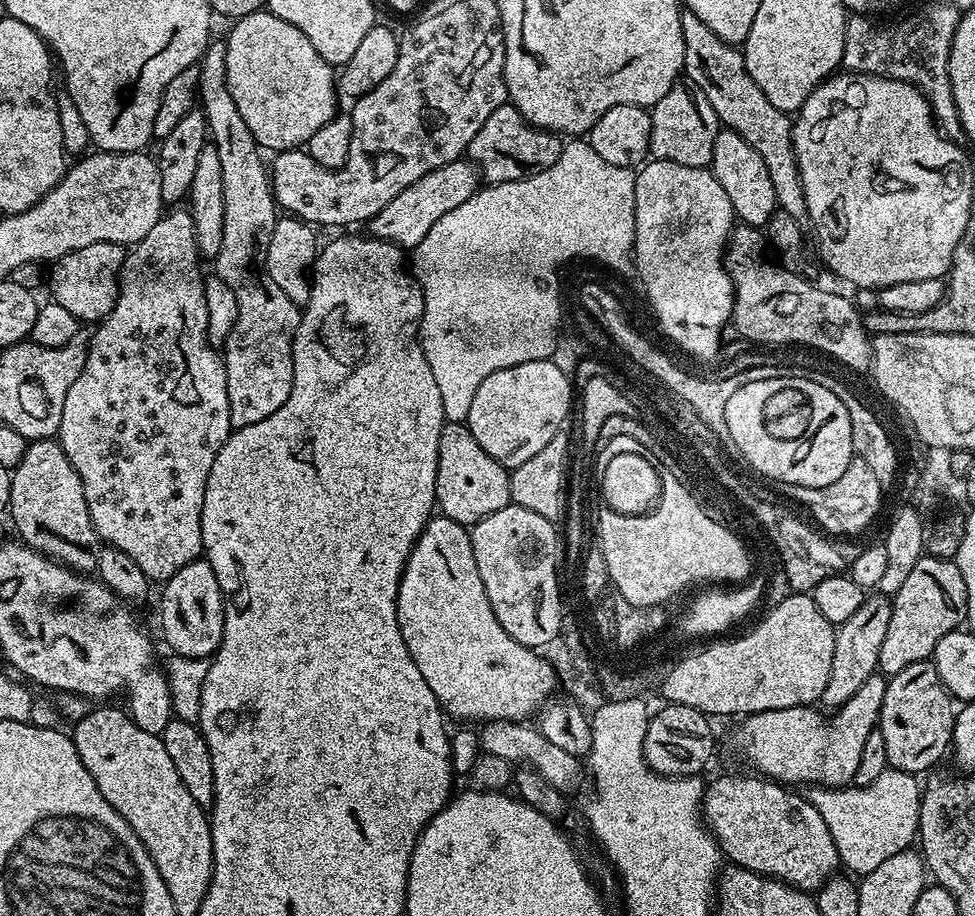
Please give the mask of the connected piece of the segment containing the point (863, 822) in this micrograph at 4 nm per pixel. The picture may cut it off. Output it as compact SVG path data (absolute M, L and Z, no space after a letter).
M887 768L878 774L874 781L868 784L852 784L842 788L834 788L834 794L818 794L812 798L812 805L822 815L823 822L830 832L831 840L839 852L841 865L849 873L856 876L865 876L876 867L902 850L909 849L919 831L920 798L922 786L913 773L900 771L897 768Z

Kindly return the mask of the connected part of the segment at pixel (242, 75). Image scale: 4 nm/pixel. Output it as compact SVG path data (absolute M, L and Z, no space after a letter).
M270 11L246 14L231 27L224 40L226 86L230 86L234 106L238 106L238 114L242 114L246 126L250 126L250 134L254 134L261 149L272 148L273 153L296 150L307 145L321 126L326 126L330 118L338 115L338 80L334 75L333 65L324 61L318 50L314 50L310 38L306 38L306 34L298 30L298 26L290 26L290 22L278 18Z

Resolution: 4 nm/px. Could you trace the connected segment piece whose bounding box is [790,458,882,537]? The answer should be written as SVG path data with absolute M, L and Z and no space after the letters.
M854 458L850 462L850 466L846 466L846 470L842 473L842 478L838 478L838 482L830 482L830 486L821 488L792 488L790 494L802 507L808 508L809 514L813 516L811 519L825 533L831 534L833 537L856 536L879 514L882 489L878 477L870 471L870 466L866 466L866 462Z

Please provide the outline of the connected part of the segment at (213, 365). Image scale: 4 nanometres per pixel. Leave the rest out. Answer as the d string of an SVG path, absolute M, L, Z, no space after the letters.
M184 206L173 207L161 215L160 220L150 226L150 234L131 245L130 251L125 255L123 271L119 275L116 304L112 312L95 325L96 333L91 333L82 374L74 378L74 386L70 386L70 394L66 394L66 406L62 406L58 443L62 446L66 458L70 458L70 466L74 466L74 470L78 472L78 478L82 478L82 490L86 490L86 506L90 510L90 522L94 522L94 530L98 530L101 541L107 547L122 550L122 554L130 554L130 558L138 562L142 574L146 574L152 582L169 580L174 574L178 574L178 570L182 570L182 566L201 559L204 552L202 502L206 478L210 478L210 466L214 466L218 450L222 450L233 431L224 362L221 353L210 343L206 334L205 273L200 272L200 263L202 257L198 242L194 238L192 213Z

